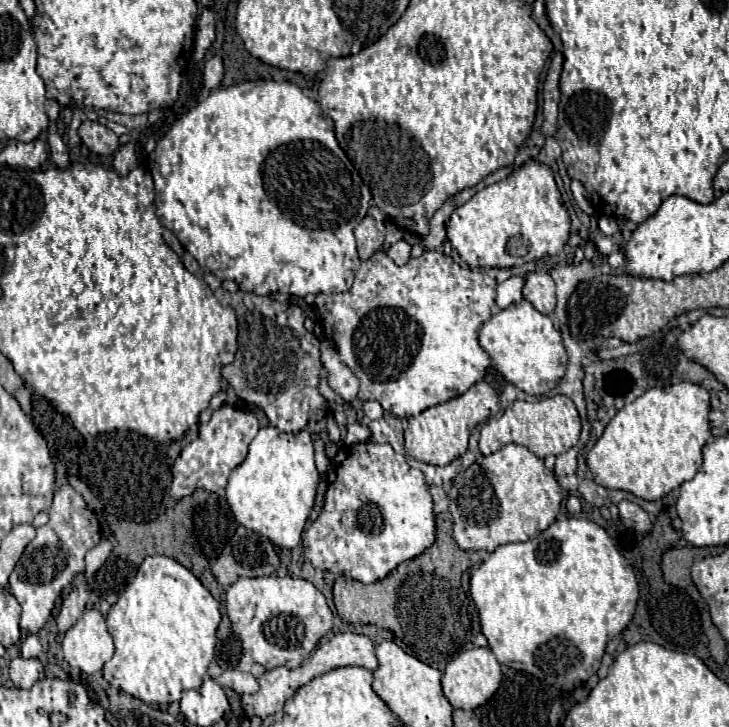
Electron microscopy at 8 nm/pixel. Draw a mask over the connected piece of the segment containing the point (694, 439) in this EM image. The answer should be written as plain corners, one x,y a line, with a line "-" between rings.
694,382
670,388
650,388
636,402
618,410
586,462
596,484
632,492
644,500
658,500
682,482
692,480
702,466
702,448
710,438
710,394

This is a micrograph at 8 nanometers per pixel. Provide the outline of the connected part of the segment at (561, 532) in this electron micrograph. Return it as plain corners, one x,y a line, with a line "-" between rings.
564,514
548,530
526,542
498,546
470,578
470,594
480,614
488,646
500,664
530,672
562,692
582,686
598,672
606,644
632,622
640,598
630,560
612,544
608,532
585,518

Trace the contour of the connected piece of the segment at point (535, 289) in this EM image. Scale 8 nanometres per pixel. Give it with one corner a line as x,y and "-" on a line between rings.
530,272
524,284
524,298
532,302
532,306
542,312
550,314
556,308
556,284
548,272

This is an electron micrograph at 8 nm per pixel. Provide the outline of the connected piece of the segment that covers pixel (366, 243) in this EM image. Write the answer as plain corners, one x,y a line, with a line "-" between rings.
372,216
364,217
364,220
354,230
360,260
368,260
374,252
378,252
382,248
385,233
386,224
384,221
376,221

